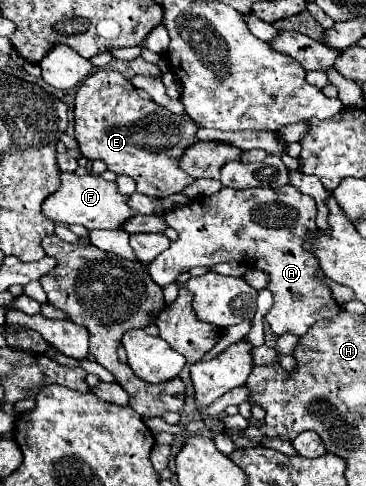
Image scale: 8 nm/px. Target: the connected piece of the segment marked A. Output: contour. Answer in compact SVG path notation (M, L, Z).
M283 186L283 188L247 188L247 190L233 190L233 188L221 188L219 194L205 196L201 200L191 200L187 206L177 208L173 212L167 212L163 218L165 222L179 232L179 240L173 242L161 256L157 256L149 264L149 274L151 278L163 288L171 282L181 272L191 270L193 266L205 266L213 268L215 264L221 262L247 262L255 264L255 268L271 274L271 286L267 286L273 292L273 308L265 316L271 330L277 336L283 334L295 334L303 336L309 326L313 326L321 318L333 318L337 314L337 306L333 304L331 290L317 280L313 274L319 268L317 258L313 256L311 250L305 248L305 238L307 234L317 234L317 224L315 224L315 214L317 206L311 196L305 196L297 192L293 186Z

